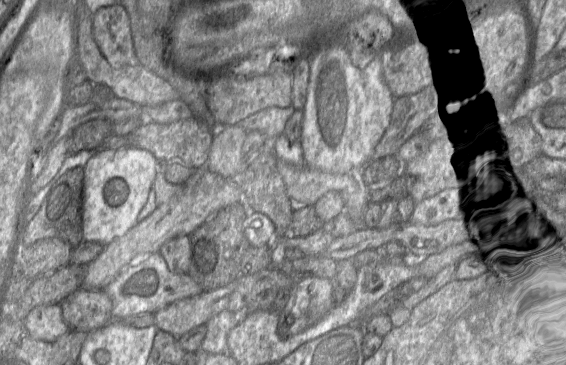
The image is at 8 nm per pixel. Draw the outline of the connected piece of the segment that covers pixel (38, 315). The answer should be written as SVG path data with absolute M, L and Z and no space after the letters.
M60 304L34 307L23 323L29 337L47 342L55 341L70 330L63 319Z

